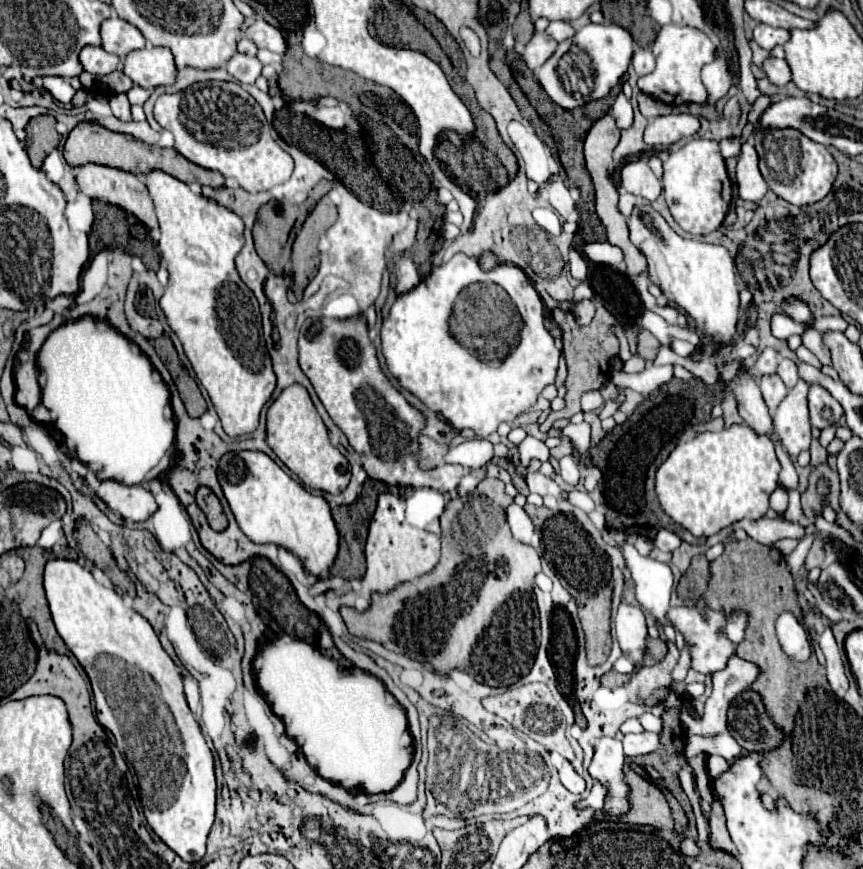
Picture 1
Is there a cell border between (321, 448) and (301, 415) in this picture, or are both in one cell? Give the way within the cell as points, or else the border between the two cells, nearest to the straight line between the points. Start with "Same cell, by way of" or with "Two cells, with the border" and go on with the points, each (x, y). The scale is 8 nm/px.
Same cell, by way of (313, 432)

